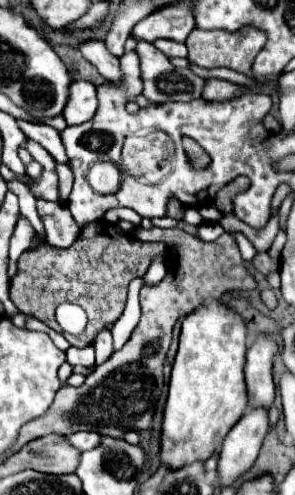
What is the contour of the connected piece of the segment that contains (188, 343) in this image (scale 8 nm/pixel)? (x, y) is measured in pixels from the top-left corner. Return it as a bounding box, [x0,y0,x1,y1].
[159,301,247,471]

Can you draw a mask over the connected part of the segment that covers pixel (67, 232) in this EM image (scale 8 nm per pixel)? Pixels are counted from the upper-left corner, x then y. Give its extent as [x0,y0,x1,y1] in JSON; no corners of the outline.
[37,201,79,249]

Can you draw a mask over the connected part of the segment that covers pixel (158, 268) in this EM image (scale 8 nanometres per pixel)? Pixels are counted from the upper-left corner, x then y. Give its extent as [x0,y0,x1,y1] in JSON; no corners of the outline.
[143,259,165,285]

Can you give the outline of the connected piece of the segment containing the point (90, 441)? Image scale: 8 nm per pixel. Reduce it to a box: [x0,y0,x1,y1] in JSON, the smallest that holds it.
[67,431,99,451]

